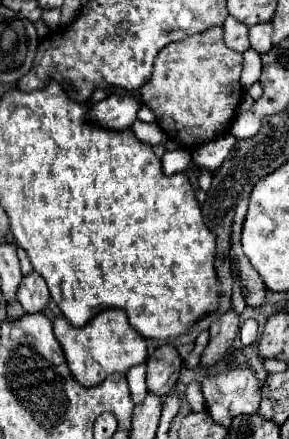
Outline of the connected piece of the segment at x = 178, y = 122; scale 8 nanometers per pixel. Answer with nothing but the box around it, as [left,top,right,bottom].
[140,26,244,152]

